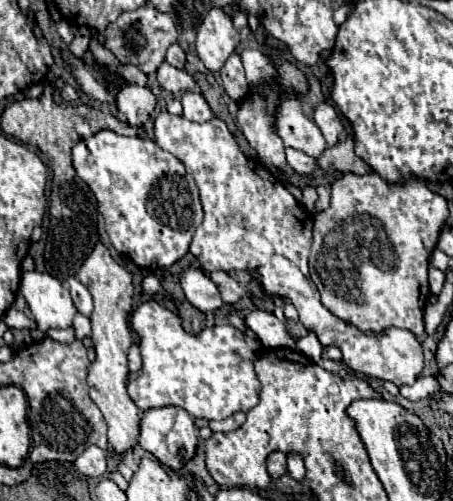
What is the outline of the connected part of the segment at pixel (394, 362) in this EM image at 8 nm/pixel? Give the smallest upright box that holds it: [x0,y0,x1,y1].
[154,110,424,386]

